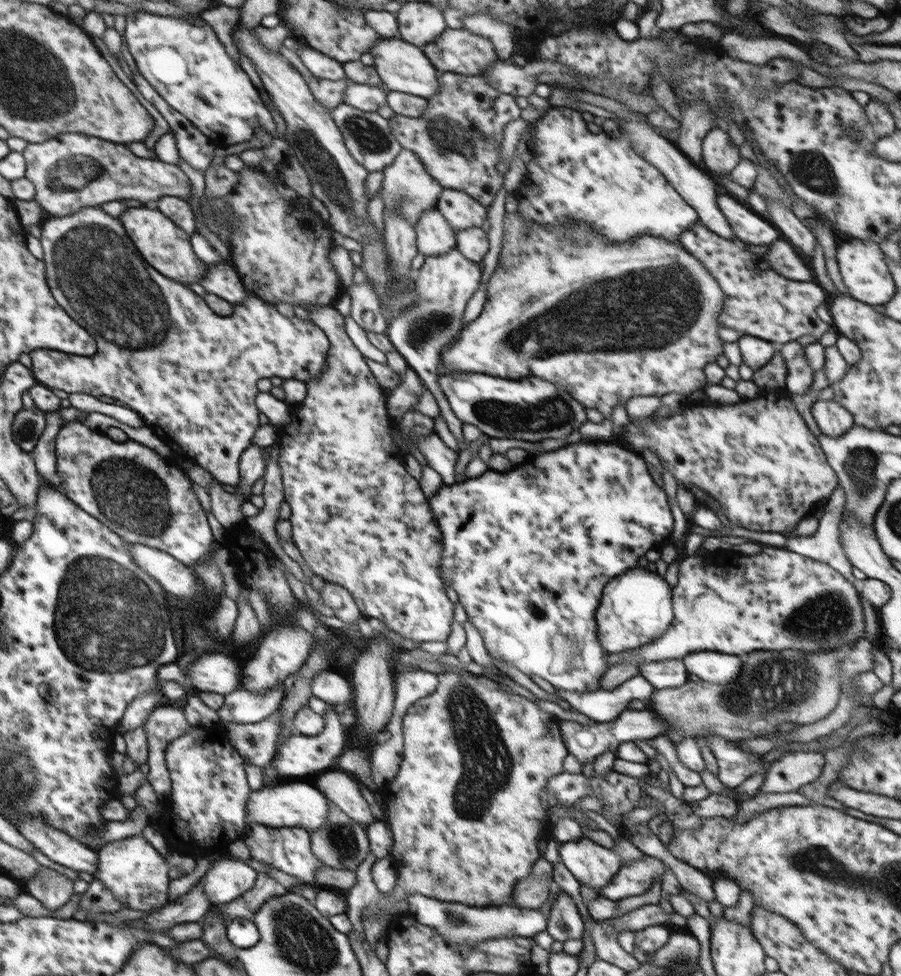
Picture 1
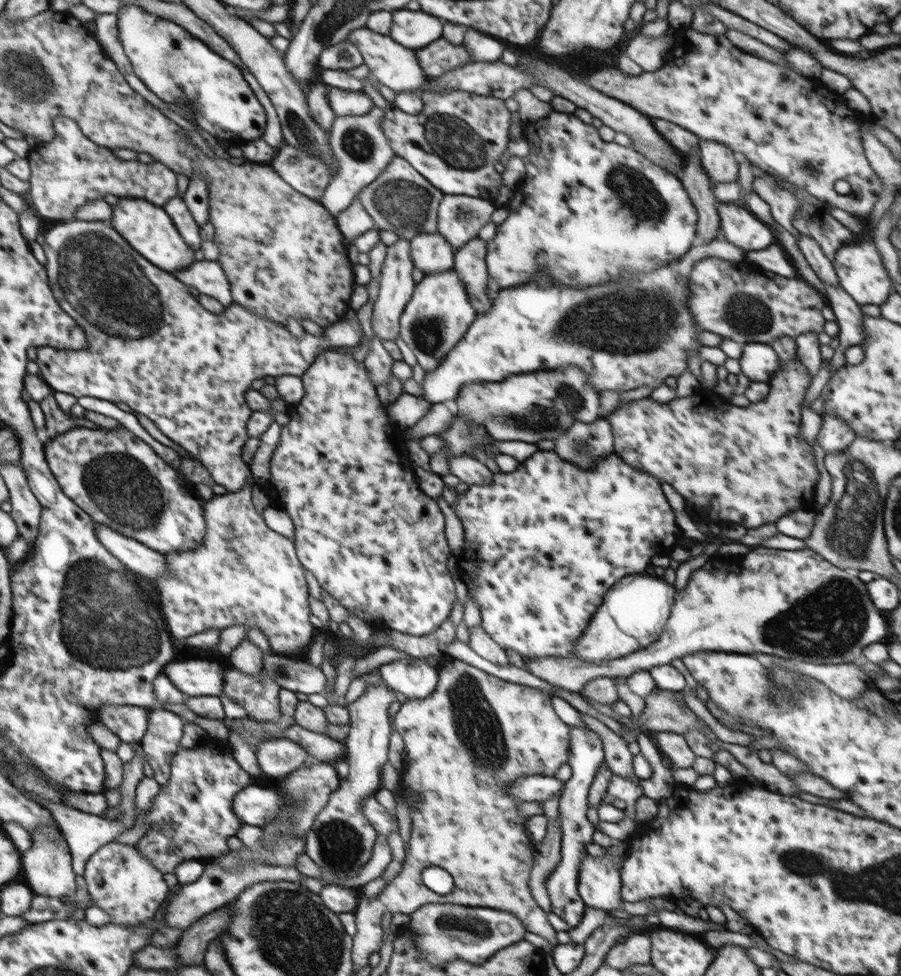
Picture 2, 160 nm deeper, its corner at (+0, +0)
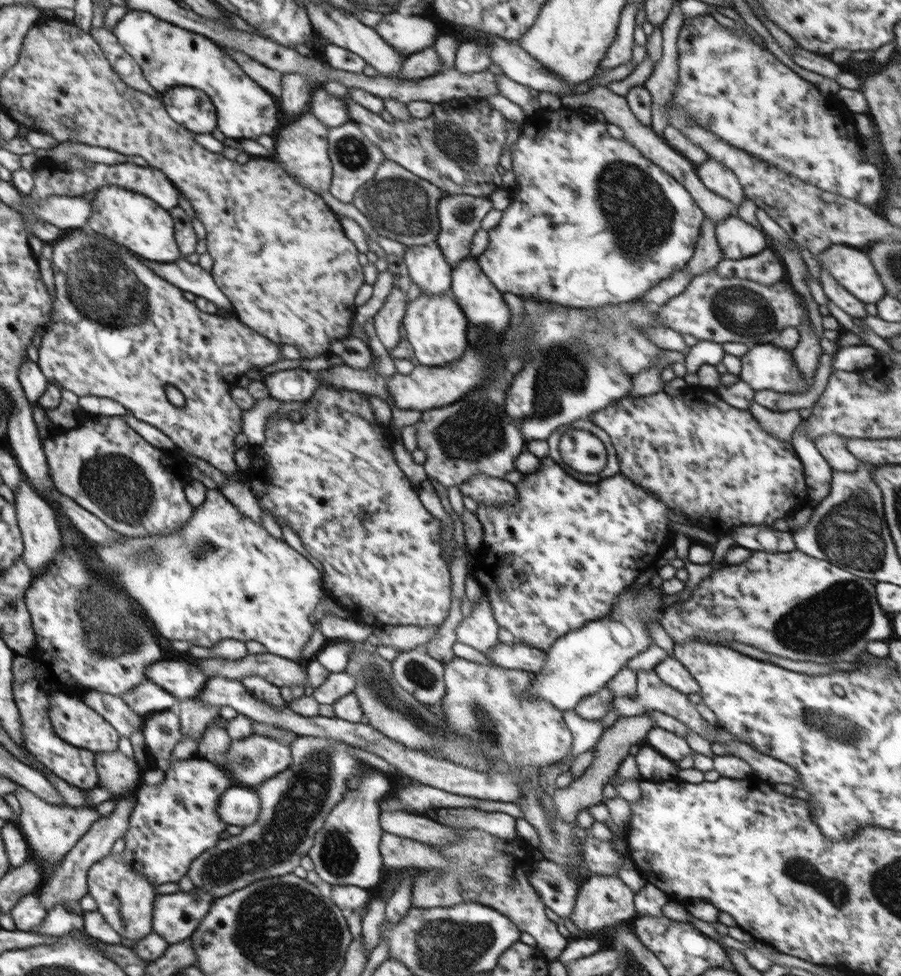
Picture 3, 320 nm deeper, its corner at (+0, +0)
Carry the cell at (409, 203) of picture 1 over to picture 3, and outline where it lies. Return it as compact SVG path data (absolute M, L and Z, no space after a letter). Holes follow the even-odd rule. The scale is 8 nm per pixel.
M384 159L372 180L355 193L352 204L366 216L378 234L411 247L434 243L440 232L438 205L442 191L393 160Z

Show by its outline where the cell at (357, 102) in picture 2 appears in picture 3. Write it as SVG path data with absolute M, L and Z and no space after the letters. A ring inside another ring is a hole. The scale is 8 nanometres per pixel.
M321 87L313 92L307 110L311 110L311 113L329 128L346 123L349 117L345 97L329 95Z

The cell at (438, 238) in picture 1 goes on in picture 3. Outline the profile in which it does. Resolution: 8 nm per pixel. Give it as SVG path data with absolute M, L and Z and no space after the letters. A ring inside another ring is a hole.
M434 243L414 246L403 255L412 284L429 296L451 291L451 266Z

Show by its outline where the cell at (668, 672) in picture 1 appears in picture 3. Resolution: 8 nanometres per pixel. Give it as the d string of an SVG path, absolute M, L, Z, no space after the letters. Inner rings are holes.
M666 657L653 668L658 676L668 686L682 692L689 697L696 699L699 694L699 684L688 672L688 669L676 658Z

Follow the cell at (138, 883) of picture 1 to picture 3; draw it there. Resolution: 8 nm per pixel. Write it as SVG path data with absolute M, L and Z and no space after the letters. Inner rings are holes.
M112 855L101 858L90 867L87 876L89 894L98 905L98 912L106 922L121 936L135 942L142 940L153 932L153 902L156 898L154 886L145 876L130 868L122 855Z

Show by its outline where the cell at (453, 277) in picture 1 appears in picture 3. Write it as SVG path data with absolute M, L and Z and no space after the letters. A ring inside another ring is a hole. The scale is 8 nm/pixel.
M451 291L433 296L421 294L414 302L408 303L403 325L420 365L447 366L462 358L468 344L468 321Z

